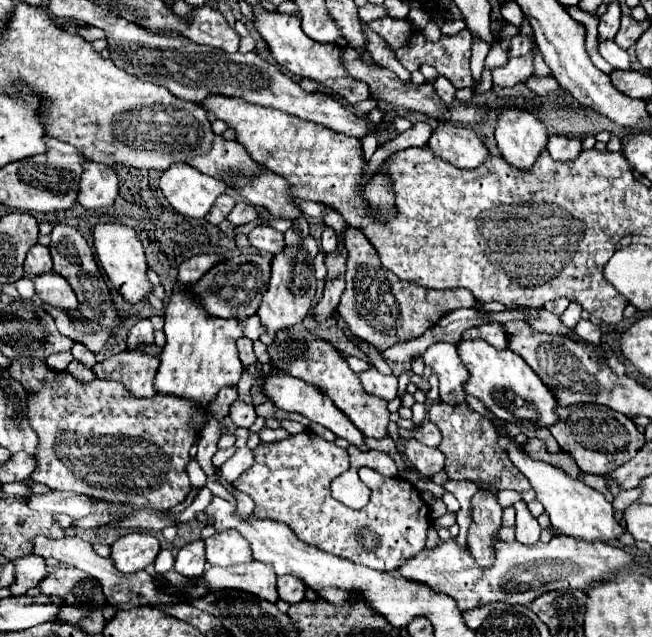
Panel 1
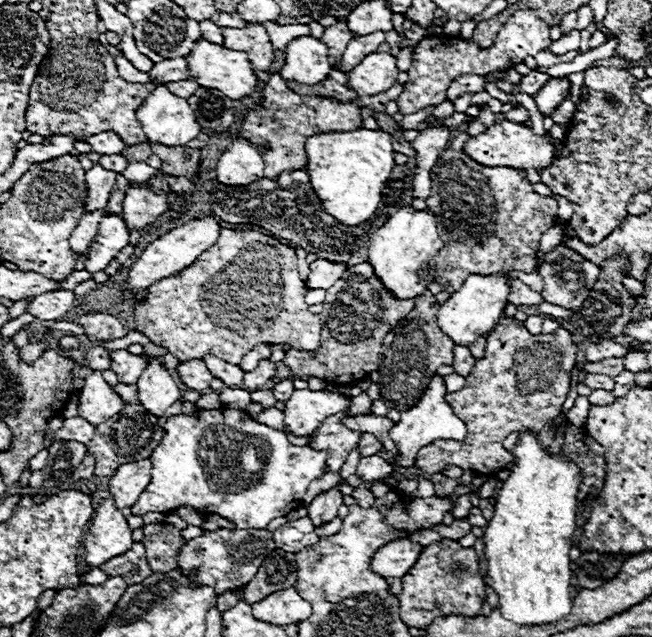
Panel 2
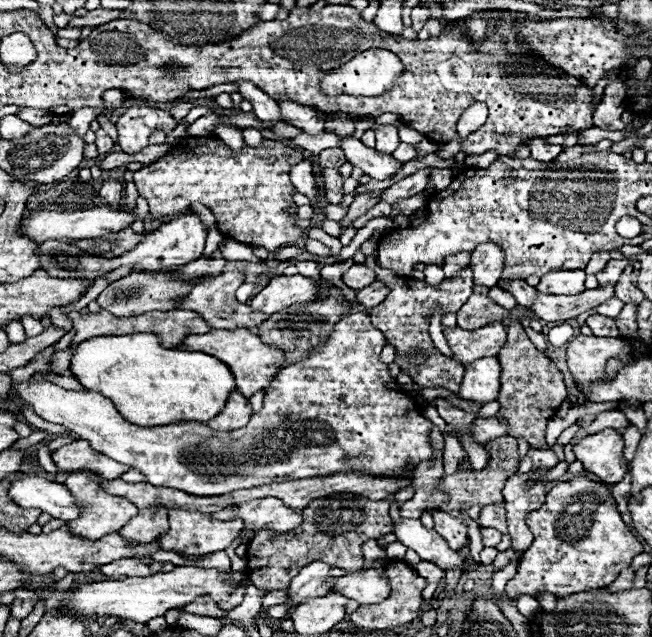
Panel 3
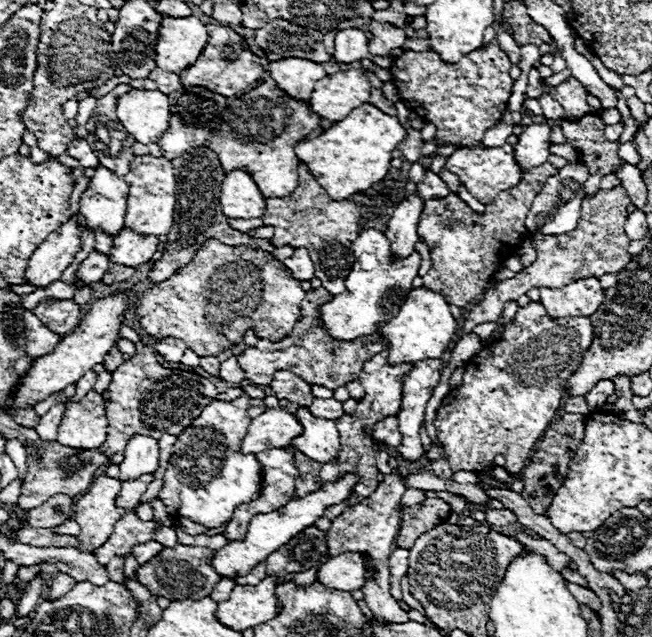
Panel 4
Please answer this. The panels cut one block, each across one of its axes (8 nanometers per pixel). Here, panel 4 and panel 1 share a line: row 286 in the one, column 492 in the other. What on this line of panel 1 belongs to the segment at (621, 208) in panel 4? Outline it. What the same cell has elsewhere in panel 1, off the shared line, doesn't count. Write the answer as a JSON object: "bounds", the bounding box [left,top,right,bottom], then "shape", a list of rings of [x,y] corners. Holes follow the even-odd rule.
{"bounds":[468,488,502,566],"shape":[[[480,488],[472,498],[472,524],[468,528],[468,550],[480,566],[494,560],[494,532],[502,526],[502,506],[492,490]]]}

